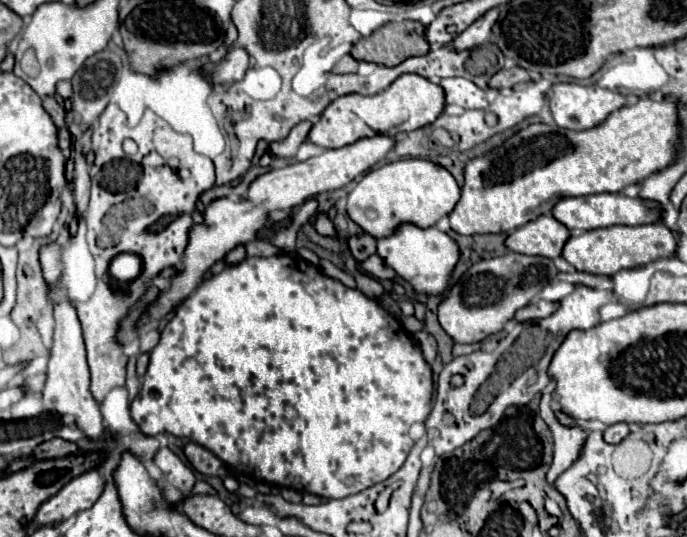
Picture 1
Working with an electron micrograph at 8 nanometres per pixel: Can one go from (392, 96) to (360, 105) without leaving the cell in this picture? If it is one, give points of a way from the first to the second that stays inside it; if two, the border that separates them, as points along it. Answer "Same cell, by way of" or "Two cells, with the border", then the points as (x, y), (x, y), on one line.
Same cell, by way of (376, 102)

